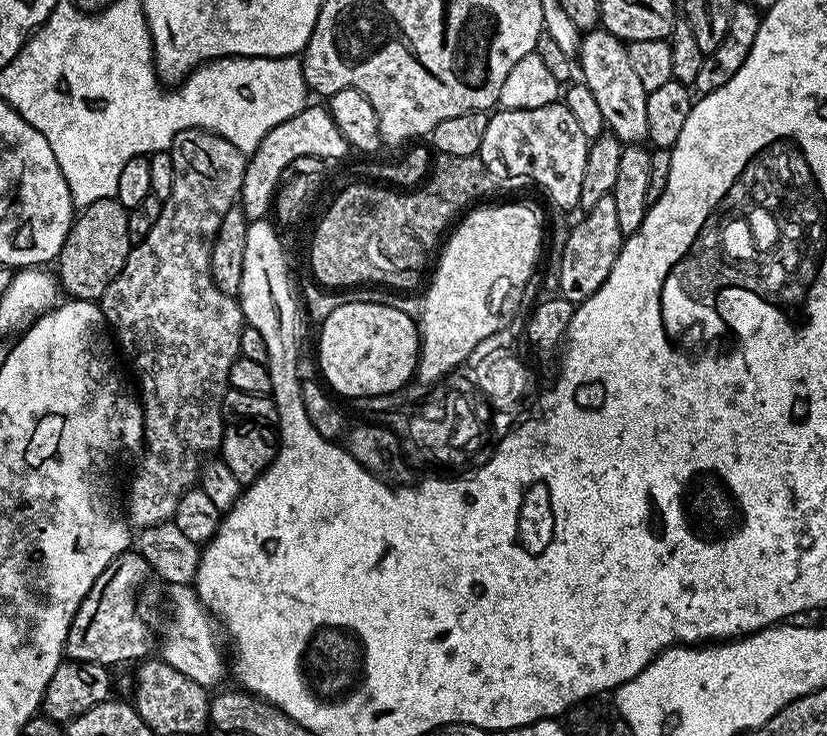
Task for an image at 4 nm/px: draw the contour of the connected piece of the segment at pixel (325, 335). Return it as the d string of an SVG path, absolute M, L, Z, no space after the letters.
M366 302L338 306L338 310L323 320L319 328L322 380L337 397L392 396L417 375L420 354L418 324L413 317L394 306Z

